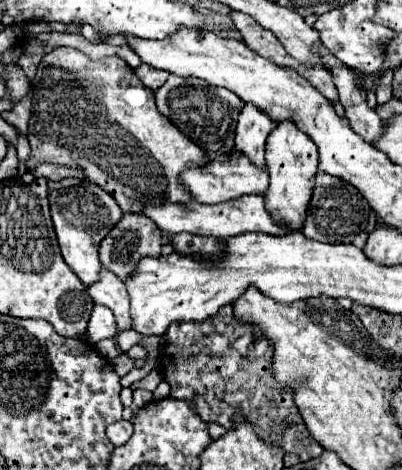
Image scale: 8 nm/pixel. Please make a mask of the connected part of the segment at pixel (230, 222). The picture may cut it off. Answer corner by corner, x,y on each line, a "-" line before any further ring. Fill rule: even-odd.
241,196
237,200
229,200
229,202
221,202
221,204
199,204
195,200
187,202
187,204
173,204
173,202
161,202
161,204
143,204
141,210
143,216
149,216
161,230
171,232
171,234
179,234
179,232
189,232
189,234
199,234
199,236
215,236
215,238
229,238
229,236
239,236
239,234
247,234
247,232
265,232
265,234
273,234
273,236
283,236
289,234
289,230
285,230
283,226
277,226
269,212
265,210
263,204
263,196

